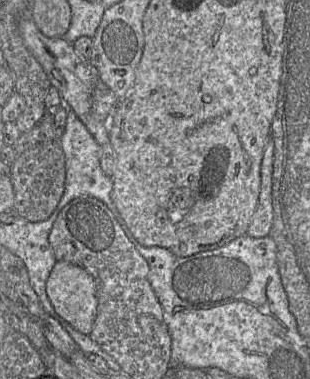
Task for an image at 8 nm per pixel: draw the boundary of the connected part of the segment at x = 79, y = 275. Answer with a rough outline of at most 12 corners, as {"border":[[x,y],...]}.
{"border":[[57,261],[46,281],[56,313],[90,335],[97,314],[93,277]]}

